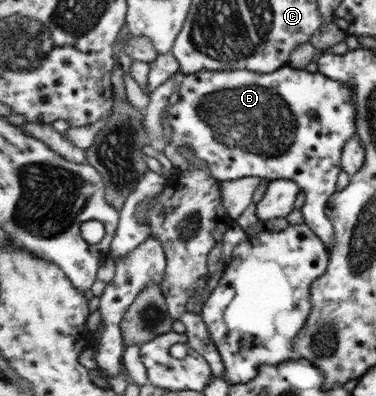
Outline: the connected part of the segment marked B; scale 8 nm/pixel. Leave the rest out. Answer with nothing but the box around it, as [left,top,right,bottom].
[162,64,356,249]

